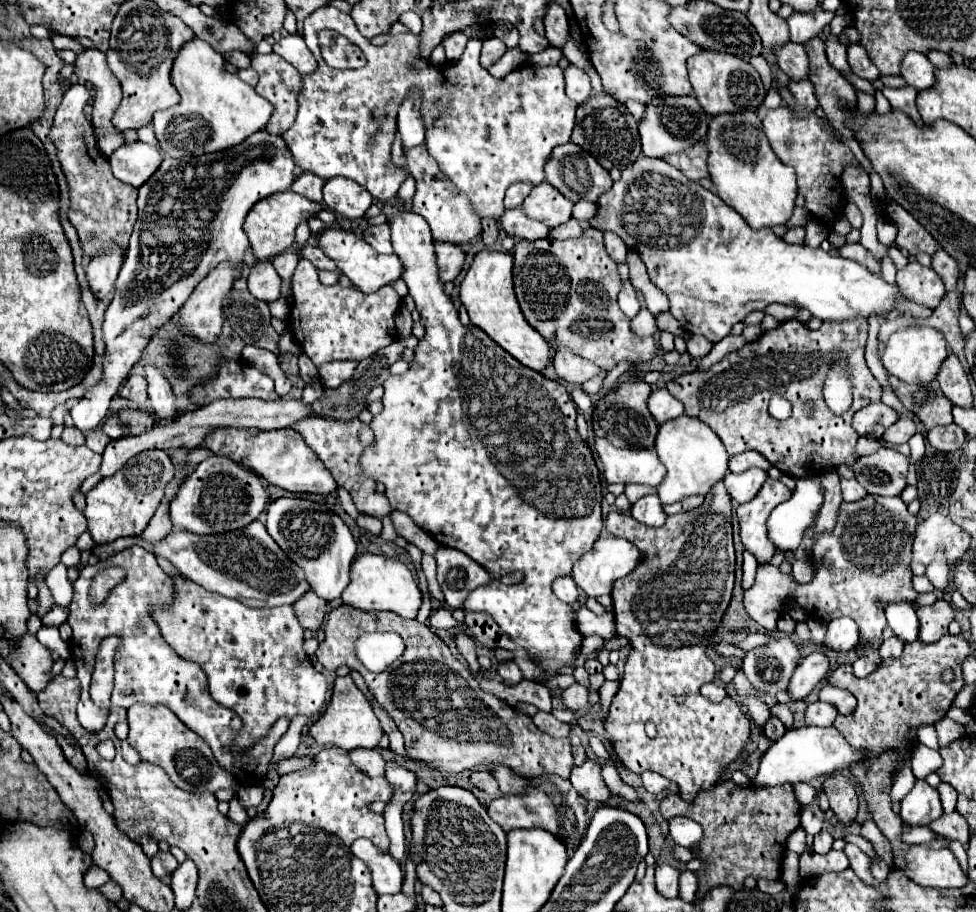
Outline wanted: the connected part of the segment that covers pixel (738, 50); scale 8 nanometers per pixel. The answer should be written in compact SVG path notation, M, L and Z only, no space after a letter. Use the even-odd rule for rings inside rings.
M688 1L686 5L672 7L668 13L668 21L680 35L688 37L688 41L692 41L704 49L726 51L726 53L742 57L744 61L762 53L760 35L756 33L756 29L752 27L752 23L748 21L748 17L744 13L728 11L728 9L722 9L708 1Z

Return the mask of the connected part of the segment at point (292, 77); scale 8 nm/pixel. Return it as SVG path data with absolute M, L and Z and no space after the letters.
M276 53L252 57L252 69L256 69L260 75L256 93L268 99L274 107L266 131L272 135L282 135L292 127L296 119L296 93L300 91L300 73Z

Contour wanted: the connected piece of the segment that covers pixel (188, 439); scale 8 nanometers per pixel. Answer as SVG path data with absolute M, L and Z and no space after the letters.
M282 397L278 401L260 401L260 399L220 399L214 401L206 407L200 407L196 411L188 411L184 415L180 415L176 421L168 423L168 425L156 425L152 429L148 429L146 433L140 435L132 435L132 437L122 437L122 439L114 439L108 443L104 455L102 455L102 467L100 467L100 475L108 477L114 475L118 469L122 469L122 465L138 455L140 451L148 451L148 449L178 449L180 445L186 449L196 449L204 437L212 431L212 429L220 429L220 427L252 427L252 429L260 429L260 431L274 431L274 429L284 429L294 425L300 419L312 417L312 409L310 405L302 403L300 399L292 399L292 397Z

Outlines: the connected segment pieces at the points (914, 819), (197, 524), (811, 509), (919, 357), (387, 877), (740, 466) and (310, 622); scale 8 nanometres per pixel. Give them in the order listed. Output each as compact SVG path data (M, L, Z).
M918 781L914 789L902 799L900 817L908 825L928 825L942 815L940 795L926 781Z
M212 455L204 459L190 477L182 483L180 493L170 505L170 519L176 529L192 533L226 533L230 529L240 529L250 521L258 519L268 505L266 487L250 471L242 469L228 457Z
M798 479L792 497L778 505L768 517L768 539L780 551L796 551L802 543L804 531L820 511L824 501L818 479Z
M902 327L890 335L886 349L882 353L882 365L900 381L928 383L936 379L946 357L948 357L948 345L940 331L932 327Z
M356 839L350 849L368 865L378 895L398 893L402 889L400 863L388 851L378 849L370 839Z
M744 451L740 455L730 457L730 461L728 461L728 469L732 473L742 473L742 471L746 471L750 467L760 467L760 469L768 471L770 463L760 453L756 453L756 451Z
M308 591L302 599L294 603L294 611L300 619L300 625L310 631L318 631L324 623L326 615L326 601L320 599L314 591Z

